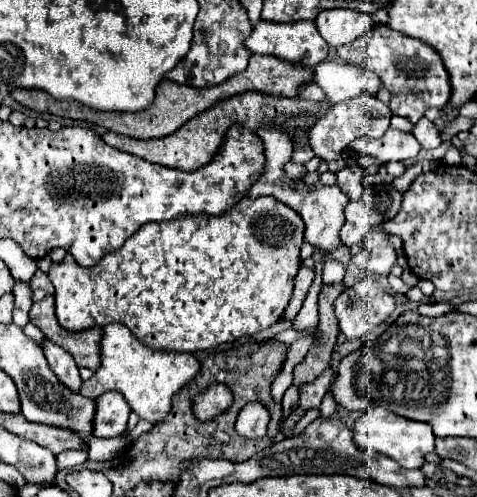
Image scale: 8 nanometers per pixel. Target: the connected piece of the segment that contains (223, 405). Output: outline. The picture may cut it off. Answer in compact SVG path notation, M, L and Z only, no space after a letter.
M214 383L192 397L192 411L198 421L212 421L230 409L232 399L232 389L228 389L228 385Z

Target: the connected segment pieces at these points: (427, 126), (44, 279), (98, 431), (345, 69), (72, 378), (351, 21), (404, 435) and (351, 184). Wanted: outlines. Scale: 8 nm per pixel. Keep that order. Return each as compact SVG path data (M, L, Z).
M422 117L422 119L414 125L412 135L418 139L418 143L420 143L424 149L434 149L434 147L438 147L438 145L442 143L440 131L438 131L436 125L434 125L430 119L426 119L426 117Z
M42 271L34 273L34 277L30 279L30 289L32 289L32 301L40 301L46 295L54 295L52 293L52 283L50 283L48 275L42 273Z
M108 391L96 399L96 413L92 419L92 435L110 439L120 437L126 433L128 423L128 403L124 401L124 395L116 391Z
M336 61L318 63L314 71L314 81L324 89L332 103L340 103L358 95L374 97L382 87L380 77L372 71Z
M50 341L44 343L42 347L46 359L48 359L48 367L52 369L52 373L58 377L58 381L62 385L66 385L68 389L72 391L80 391L80 385L82 385L82 379L78 375L78 367L72 359L72 355L68 355L64 349L60 349L58 345L52 345Z
M328 9L316 17L318 33L330 47L352 43L370 27L370 23L372 19L368 15L348 9Z
M368 409L360 415L360 419L354 425L354 441L362 449L384 453L400 465L404 465L406 469L420 469L424 465L424 457L434 451L434 439L436 437L428 423L404 419L400 415L388 413L386 409Z
M348 165L342 171L338 171L336 185L348 195L348 199L357 201L362 193L362 177L364 171L360 165Z

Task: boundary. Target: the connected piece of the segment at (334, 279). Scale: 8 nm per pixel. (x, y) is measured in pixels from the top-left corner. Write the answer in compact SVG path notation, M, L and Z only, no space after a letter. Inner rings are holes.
M327 255L323 269L323 282L330 285L342 282L345 275L344 266L335 261L330 255Z

